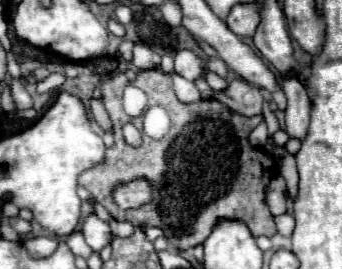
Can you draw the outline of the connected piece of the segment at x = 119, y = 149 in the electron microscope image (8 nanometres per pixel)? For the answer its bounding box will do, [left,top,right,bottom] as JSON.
[79,68,277,250]

